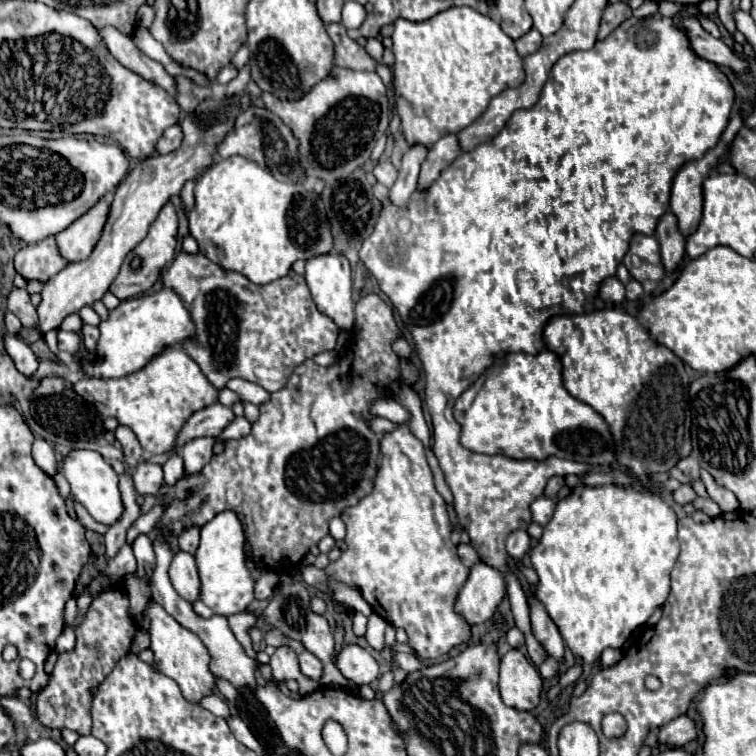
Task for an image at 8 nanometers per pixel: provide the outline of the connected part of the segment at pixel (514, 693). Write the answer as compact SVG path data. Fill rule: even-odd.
M511 649L501 657L499 689L509 707L531 711L539 703L541 677L519 649Z

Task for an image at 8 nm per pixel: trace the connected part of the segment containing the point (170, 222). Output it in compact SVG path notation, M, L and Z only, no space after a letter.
M165 203L165 207L159 211L157 219L153 221L153 225L149 227L147 237L129 251L129 255L125 257L119 275L115 277L115 281L111 283L111 293L125 301L129 297L137 297L143 291L151 289L153 283L159 279L163 267L175 259L175 247L177 247L177 211L173 207L173 203Z

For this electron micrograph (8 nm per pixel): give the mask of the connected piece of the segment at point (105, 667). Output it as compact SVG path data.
M103 591L99 597L93 599L91 607L87 609L85 621L75 629L77 645L67 655L59 655L55 669L51 673L49 685L37 697L37 719L49 729L71 729L79 735L91 733L91 701L93 689L97 689L115 663L129 653L131 641L135 637L135 623L131 621L129 613L129 599L125 591Z

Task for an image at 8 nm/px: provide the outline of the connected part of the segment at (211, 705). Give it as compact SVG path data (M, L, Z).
M205 695L205 697L199 701L199 705L205 707L207 711L215 713L217 717L223 717L223 719L229 717L229 709L227 709L227 705L225 705L223 699L217 697L217 695Z

